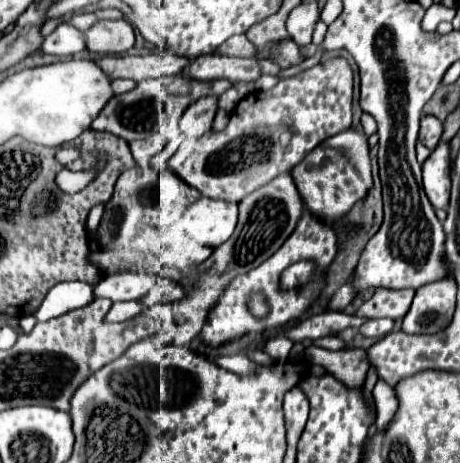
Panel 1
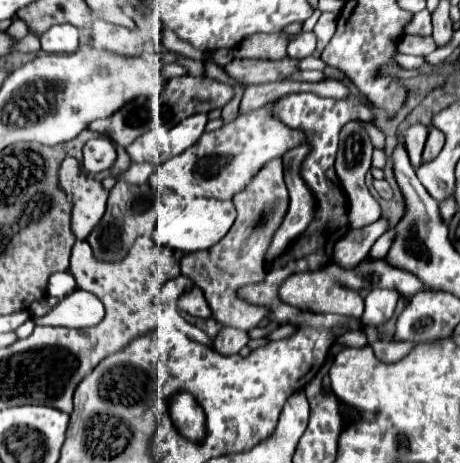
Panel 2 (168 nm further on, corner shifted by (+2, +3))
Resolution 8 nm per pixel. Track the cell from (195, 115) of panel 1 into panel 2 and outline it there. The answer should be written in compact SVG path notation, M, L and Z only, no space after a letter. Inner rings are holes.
M196 113L184 121L180 121L170 135L170 145L172 145L172 155L180 155L182 151L186 151L188 147L192 147L200 135L204 133L204 127L208 123L208 115L206 113Z

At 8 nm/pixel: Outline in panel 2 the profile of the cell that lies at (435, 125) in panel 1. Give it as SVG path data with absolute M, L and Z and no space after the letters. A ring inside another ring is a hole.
M432 127L430 135L428 135L428 141L426 141L426 147L424 147L424 159L422 159L422 163L432 161L442 151L442 147L444 147L444 135Z

